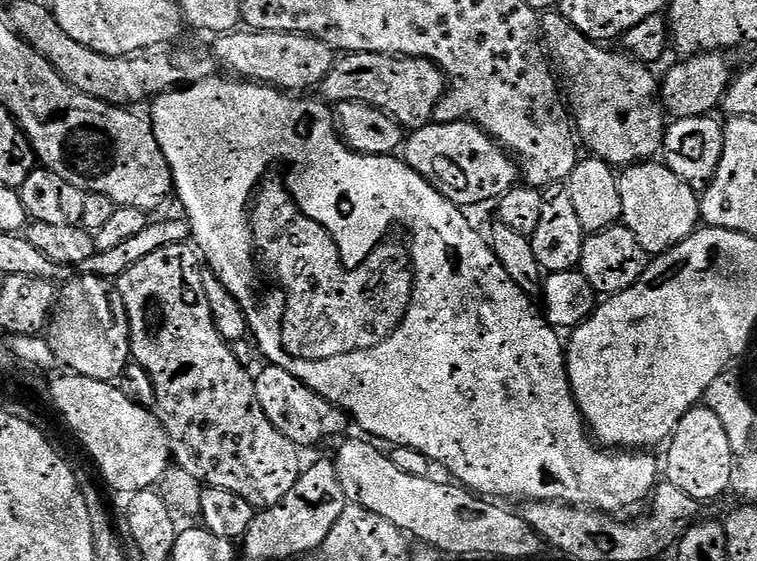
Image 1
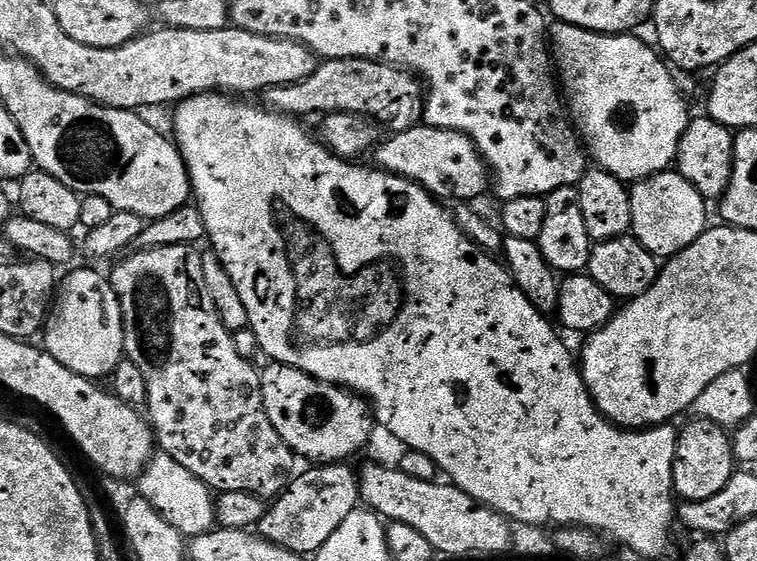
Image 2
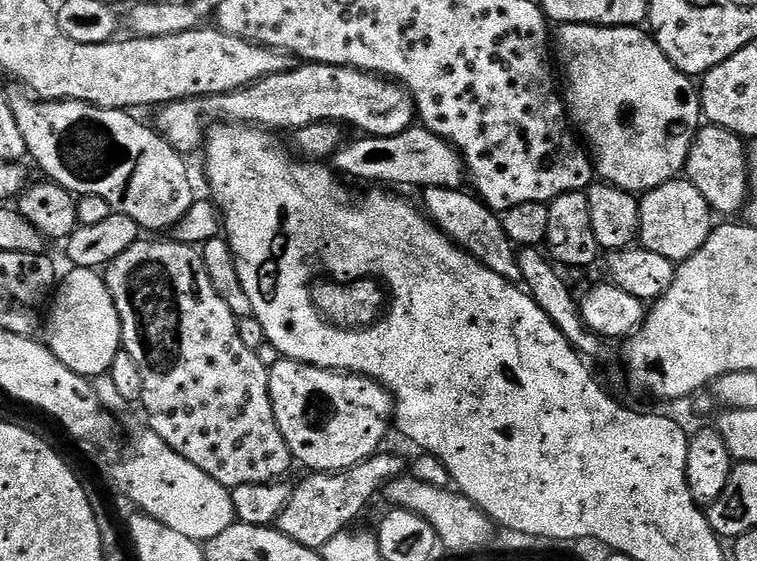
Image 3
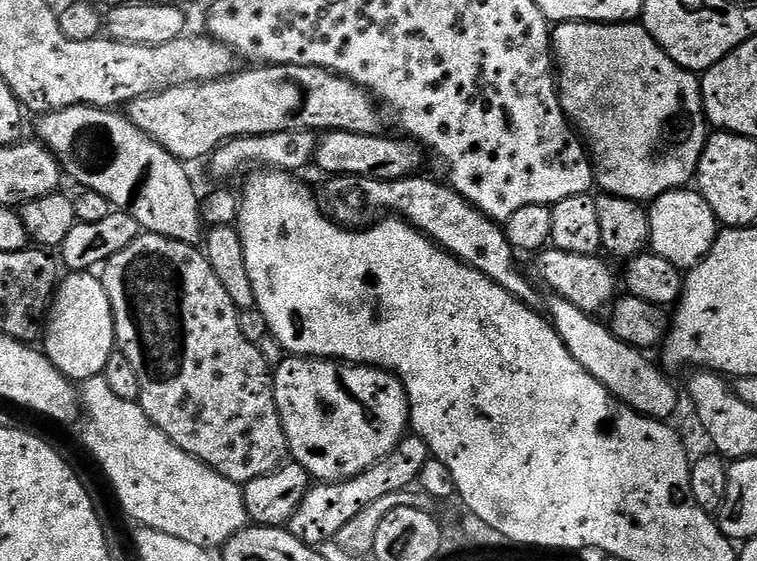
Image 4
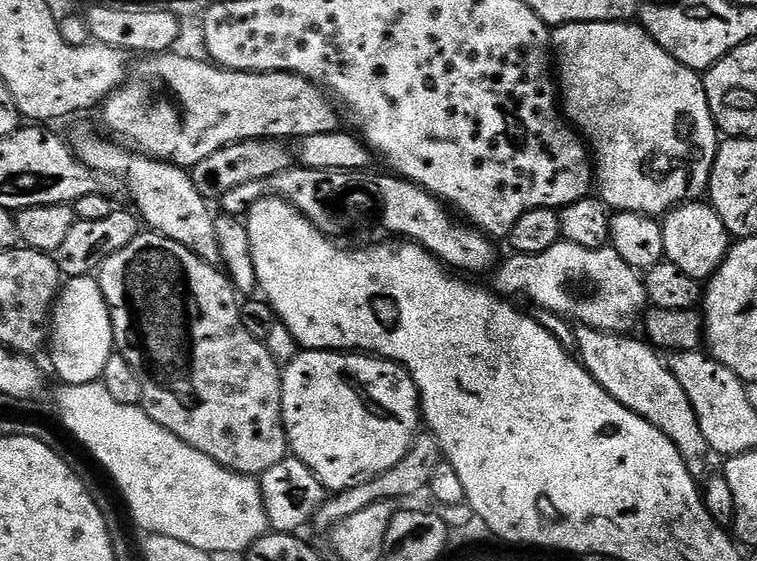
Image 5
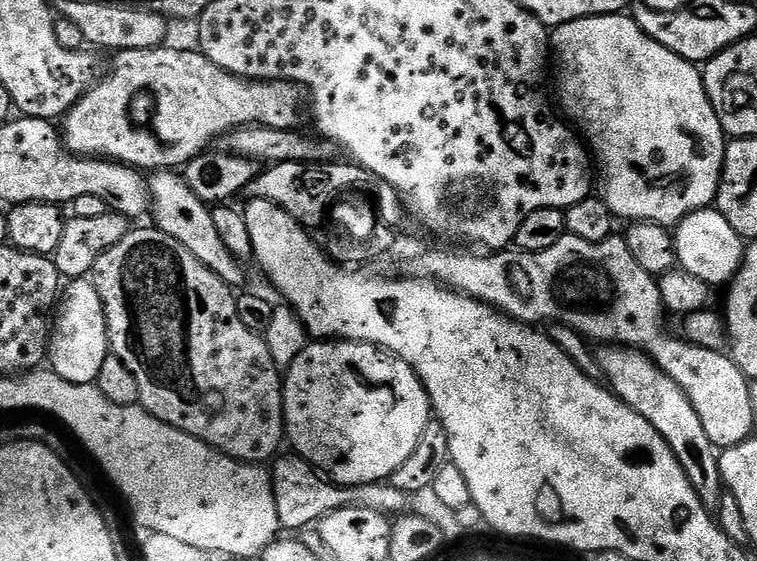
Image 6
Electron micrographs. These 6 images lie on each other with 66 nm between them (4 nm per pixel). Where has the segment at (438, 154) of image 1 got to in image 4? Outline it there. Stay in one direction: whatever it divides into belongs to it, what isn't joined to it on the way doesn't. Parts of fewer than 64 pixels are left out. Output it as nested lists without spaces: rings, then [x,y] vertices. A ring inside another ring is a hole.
[[[328,132],[321,135],[316,145],[315,167],[320,167],[329,177],[361,176],[388,181],[415,177],[421,171],[420,163],[425,156],[420,145],[408,138],[391,140],[384,135],[367,136],[353,132]]]

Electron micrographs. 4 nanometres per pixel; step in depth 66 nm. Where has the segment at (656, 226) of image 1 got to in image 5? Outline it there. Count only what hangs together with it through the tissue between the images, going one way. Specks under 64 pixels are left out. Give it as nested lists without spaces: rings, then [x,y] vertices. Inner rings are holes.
[[[693,202],[673,208],[663,217],[662,246],[664,260],[678,266],[690,278],[704,282],[720,269],[720,264],[728,256],[730,237],[722,218],[712,209],[711,203]]]

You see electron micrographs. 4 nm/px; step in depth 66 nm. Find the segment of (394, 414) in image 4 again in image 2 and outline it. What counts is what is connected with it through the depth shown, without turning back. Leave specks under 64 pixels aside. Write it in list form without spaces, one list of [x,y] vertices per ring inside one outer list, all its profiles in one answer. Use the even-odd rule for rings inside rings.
[[[272,362],[269,365],[268,369],[263,369],[260,377],[266,412],[274,430],[278,430],[278,434],[291,446],[297,457],[304,459],[305,456],[312,460],[308,462],[320,464],[348,462],[359,448],[367,446],[368,439],[372,436],[372,428],[374,429],[374,413],[363,396],[358,396],[346,388],[339,388],[337,384],[322,382],[302,370],[291,368],[289,364]]]

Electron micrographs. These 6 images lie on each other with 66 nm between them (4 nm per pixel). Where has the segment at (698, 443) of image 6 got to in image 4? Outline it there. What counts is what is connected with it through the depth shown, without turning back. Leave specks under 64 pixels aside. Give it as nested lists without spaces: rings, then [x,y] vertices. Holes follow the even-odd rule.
[[[552,294],[547,297],[546,316],[562,338],[566,350],[570,350],[574,362],[578,362],[578,366],[585,368],[620,403],[628,405],[636,412],[641,412],[643,416],[651,416],[653,420],[667,421],[672,418],[668,416],[676,412],[676,388],[644,357],[647,355],[641,349],[632,348],[626,342],[622,342],[614,335],[607,323],[599,324],[596,321],[599,319],[595,315],[578,310],[578,306],[574,306],[572,302],[566,302],[561,296]]]

